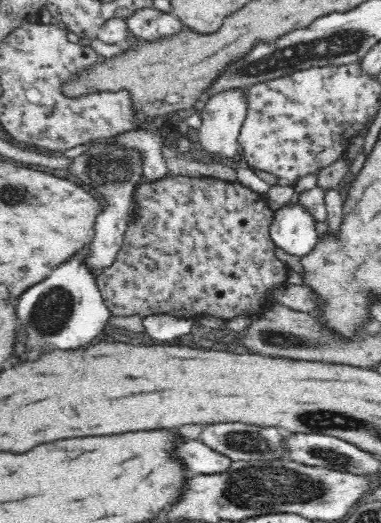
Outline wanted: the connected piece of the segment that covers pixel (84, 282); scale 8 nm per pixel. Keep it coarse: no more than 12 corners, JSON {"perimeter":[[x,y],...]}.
{"perimeter":[[89,247],[21,295],[29,347],[108,331]]}

